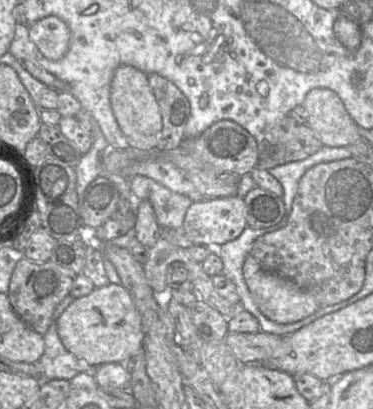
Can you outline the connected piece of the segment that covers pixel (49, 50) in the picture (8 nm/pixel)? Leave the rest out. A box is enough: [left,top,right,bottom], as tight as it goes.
[28,16,70,61]

